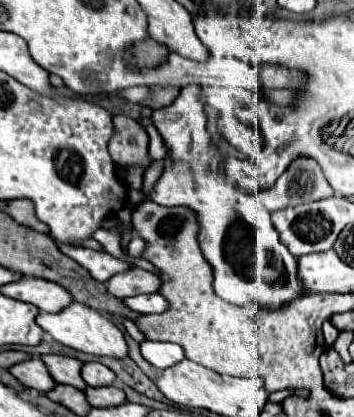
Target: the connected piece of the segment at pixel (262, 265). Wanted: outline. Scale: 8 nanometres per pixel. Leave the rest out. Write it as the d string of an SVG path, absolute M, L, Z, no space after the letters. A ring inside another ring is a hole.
M189 84L181 88L179 100L153 112L155 128L169 148L169 164L149 198L161 206L189 206L199 214L201 252L213 268L213 290L223 300L237 306L259 304L267 310L281 310L303 296L297 258L281 244L259 196L237 190L217 168L221 154L205 130L207 114L201 90L201 86Z

